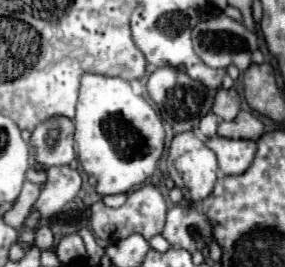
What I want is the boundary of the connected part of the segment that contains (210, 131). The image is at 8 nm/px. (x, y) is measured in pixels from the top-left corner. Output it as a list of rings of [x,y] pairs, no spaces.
[[[208,113],[202,121],[200,121],[200,133],[208,139],[208,137],[214,137],[216,135],[216,127],[218,127],[218,117],[214,113]]]

